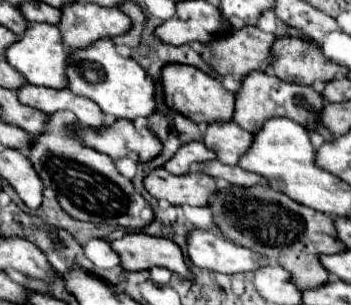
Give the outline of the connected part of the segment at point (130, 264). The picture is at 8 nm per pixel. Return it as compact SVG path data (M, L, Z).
M130 233L110 243L122 259L126 271L148 271L152 267L164 267L186 281L194 281L194 273L186 267L180 247L164 237L152 237L146 233Z

